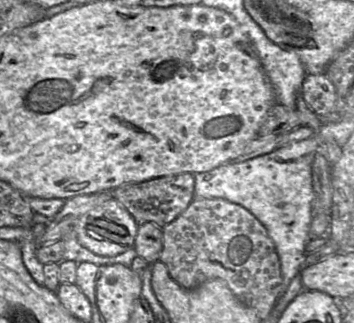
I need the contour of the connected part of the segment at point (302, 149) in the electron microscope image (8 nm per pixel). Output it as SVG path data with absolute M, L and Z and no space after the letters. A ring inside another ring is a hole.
M312 136L243 162L228 162L206 172L192 173L194 199L220 198L238 204L265 227L280 260L281 294L305 266L314 199L311 168L317 149L317 137Z

